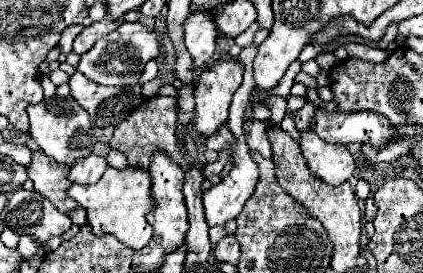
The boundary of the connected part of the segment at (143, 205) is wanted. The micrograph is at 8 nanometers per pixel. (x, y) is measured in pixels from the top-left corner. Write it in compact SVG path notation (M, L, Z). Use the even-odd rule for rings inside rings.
M133 165L127 169L109 167L95 185L71 185L67 193L87 211L87 221L95 235L113 233L131 249L143 249L149 243L153 227L147 223L147 213L155 207L155 199L151 197L151 175L147 169Z

